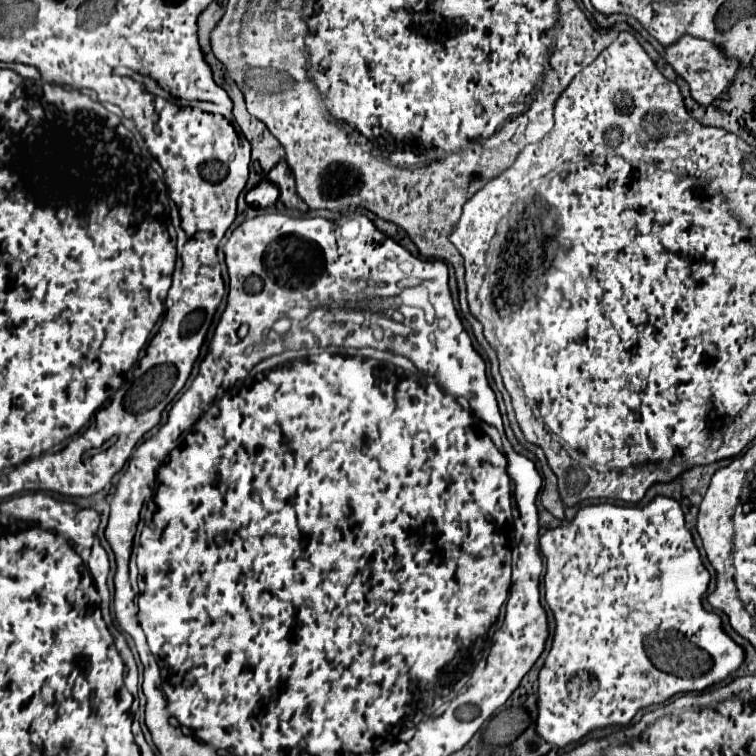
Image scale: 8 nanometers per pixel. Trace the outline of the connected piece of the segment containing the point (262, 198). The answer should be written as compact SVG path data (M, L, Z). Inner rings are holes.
M265 179L255 189L251 189L247 193L247 203L251 207L255 207L255 209L267 209L267 207L271 207L277 201L277 197L279 197L277 187L271 181Z

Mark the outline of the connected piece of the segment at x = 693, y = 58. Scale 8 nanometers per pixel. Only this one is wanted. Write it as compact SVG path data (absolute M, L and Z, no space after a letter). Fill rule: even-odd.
M651 37L649 43L655 47L655 51L659 55L663 55L663 59L673 67L673 71L687 81L687 85L691 89L693 101L699 103L699 105L703 105L703 107L711 105L727 89L729 81L733 81L733 77L737 73L737 63L731 61L731 59L727 59L727 57L723 57L723 53L711 41L703 41L703 39L695 39L695 37L683 37L675 45L663 47L663 45L659 45Z

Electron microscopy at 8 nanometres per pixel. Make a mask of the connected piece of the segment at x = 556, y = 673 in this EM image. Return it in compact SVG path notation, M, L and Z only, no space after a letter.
M655 497L653 501L649 501L649 503L643 505L643 507L637 507L637 505L635 505L635 507L621 507L621 505L611 505L611 503L585 505L585 507L579 507L579 509L577 509L577 515L575 515L569 523L563 523L563 525L559 525L559 527L555 527L555 529L549 529L549 531L539 539L539 543L541 543L541 553L543 553L543 557L547 559L547 571L545 571L545 601L547 601L547 605L549 605L549 609L553 611L553 617L555 617L555 633L553 633L553 643L551 643L551 651L549 651L549 655L547 655L547 659L545 659L545 665L539 669L539 683L537 683L537 707L539 707L537 713L539 713L539 717L535 719L535 733L539 733L539 737L543 737L549 745L553 745L553 747L565 747L565 745L569 745L569 743L575 743L575 741L587 737L591 731L607 729L607 727L625 727L625 725L631 723L631 719L637 715L637 711L641 711L641 709L645 709L645 707L651 707L651 705L661 705L661 703L665 703L667 699L671 699L671 697L677 695L677 693L705 691L705 689L709 689L709 687L721 683L721 681L727 679L729 675L733 675L733 673L743 665L743 661L745 661L745 649L743 649L741 645L735 645L735 641L723 631L721 617L719 617L717 613L713 613L713 615L707 613L707 611L703 609L703 605L701 605L711 575L709 575L709 571L705 569L705 565L703 565L703 561L701 561L699 549L697 549L695 543L693 543L693 535L691 535L689 529L685 527L683 511L681 511L681 507L679 507L679 503L677 503L675 499L671 499L671 497Z

